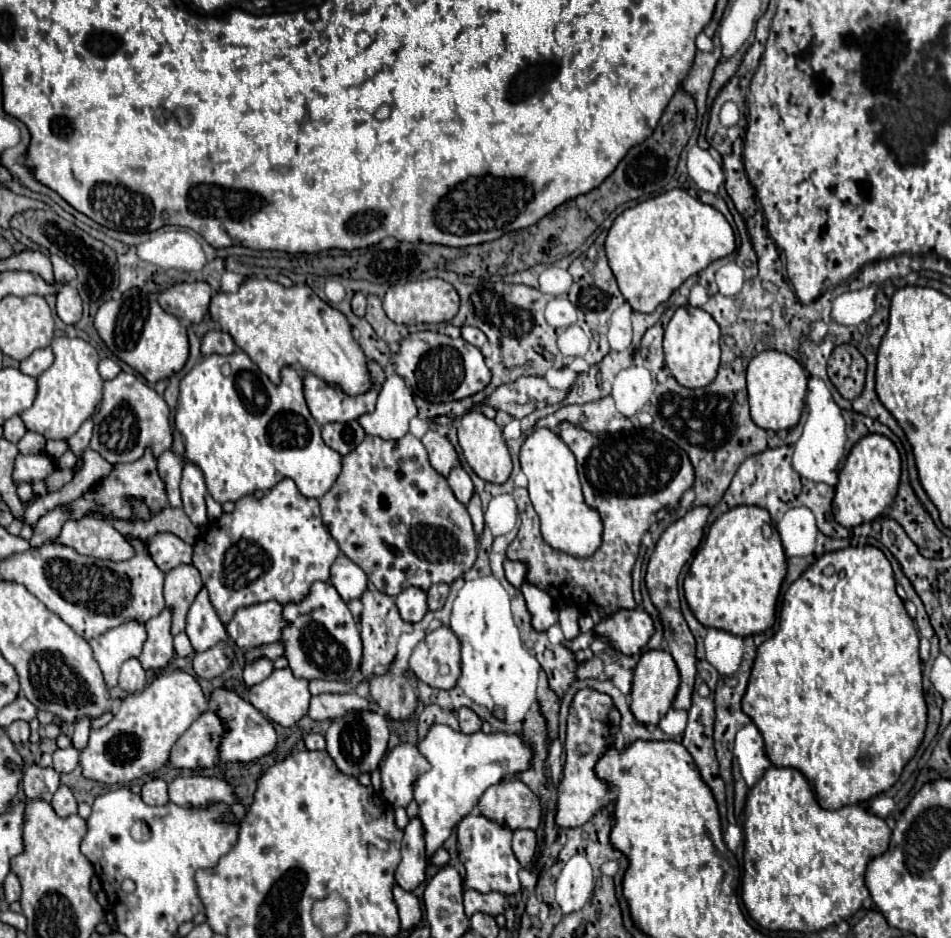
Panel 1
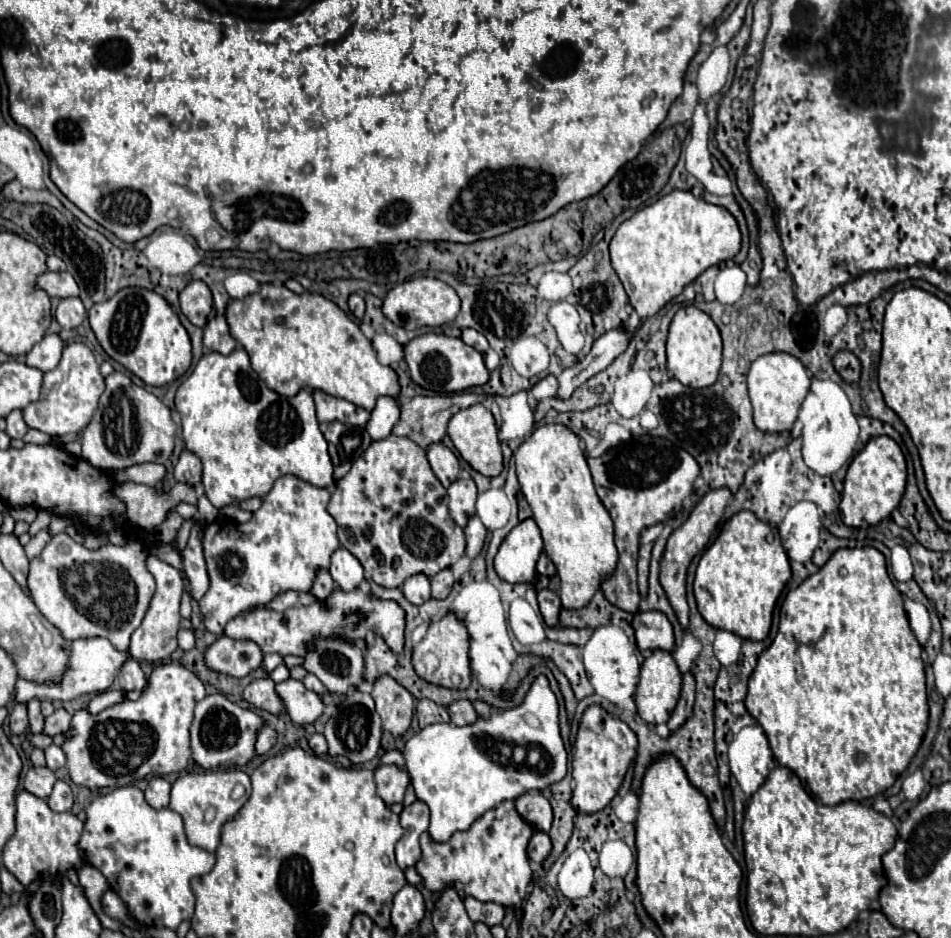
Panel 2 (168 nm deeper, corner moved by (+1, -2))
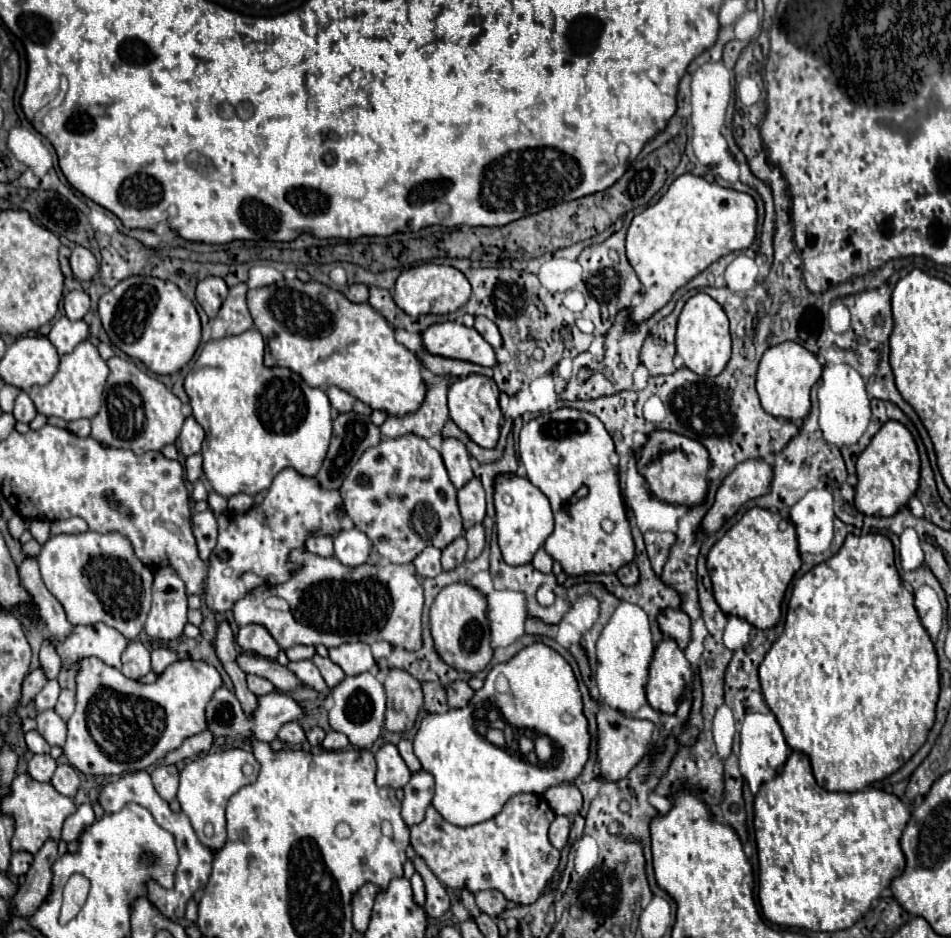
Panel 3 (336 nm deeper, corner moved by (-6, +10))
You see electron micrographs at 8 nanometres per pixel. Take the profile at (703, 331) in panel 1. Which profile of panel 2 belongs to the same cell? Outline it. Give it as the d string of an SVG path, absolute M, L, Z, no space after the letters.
M694 305L678 309L678 313L670 323L666 355L668 355L670 375L678 379L682 385L692 389L710 387L718 379L720 359L722 359L722 339L716 323Z

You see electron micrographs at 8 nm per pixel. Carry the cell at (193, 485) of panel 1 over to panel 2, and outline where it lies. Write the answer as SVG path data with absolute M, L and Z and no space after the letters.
M184 451L180 455L180 461L174 467L174 479L178 483L198 487L202 483L202 463L200 463L200 459L194 453Z

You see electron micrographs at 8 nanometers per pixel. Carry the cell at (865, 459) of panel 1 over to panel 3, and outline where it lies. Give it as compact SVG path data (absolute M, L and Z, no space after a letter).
M887 421L877 431L877 435L871 439L867 449L857 459L857 479L859 479L859 483L855 487L855 507L865 515L877 515L877 517L895 515L915 495L915 491L919 487L919 467L921 467L919 451L917 451L917 445L913 441L913 435L909 433L909 429L905 425L901 425L899 421Z

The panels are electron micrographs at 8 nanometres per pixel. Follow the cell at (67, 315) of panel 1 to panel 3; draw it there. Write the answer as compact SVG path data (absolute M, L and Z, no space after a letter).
M69 291L63 299L65 313L71 321L83 319L85 313L89 311L89 295L85 291Z

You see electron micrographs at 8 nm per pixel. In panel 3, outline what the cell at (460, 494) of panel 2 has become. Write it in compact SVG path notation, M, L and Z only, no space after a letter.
M471 479L463 489L459 489L457 501L459 501L459 511L463 517L465 531L483 521L483 517L485 517L485 491L483 491L479 479Z

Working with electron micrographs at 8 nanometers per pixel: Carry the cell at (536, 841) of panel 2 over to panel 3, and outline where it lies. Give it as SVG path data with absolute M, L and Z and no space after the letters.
M555 817L555 821L551 823L551 829L549 829L549 841L553 843L553 847L563 849L567 845L569 829L571 829L569 817Z

